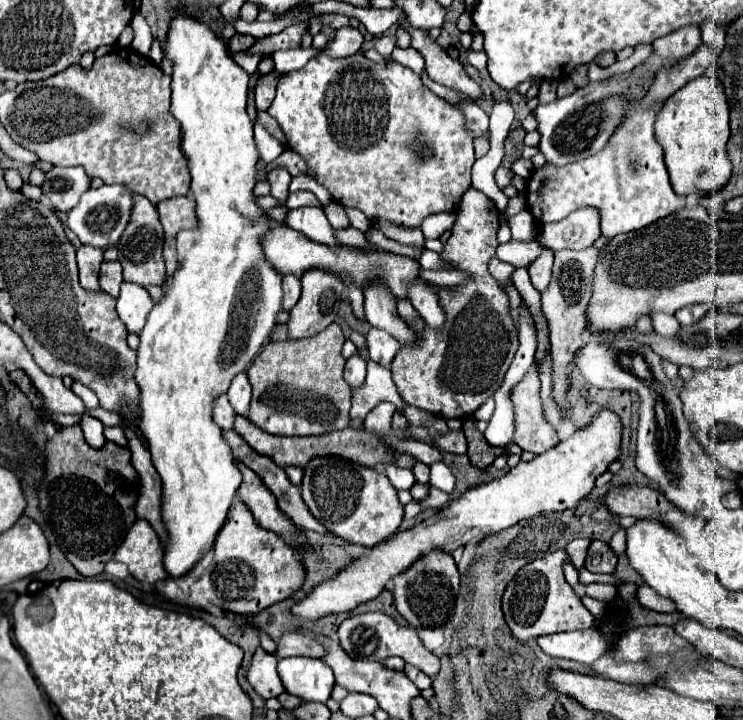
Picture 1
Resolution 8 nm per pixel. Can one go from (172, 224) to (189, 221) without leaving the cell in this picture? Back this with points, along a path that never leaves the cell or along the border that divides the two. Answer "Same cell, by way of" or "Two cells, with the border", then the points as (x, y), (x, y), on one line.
Same cell, by way of (180, 224)

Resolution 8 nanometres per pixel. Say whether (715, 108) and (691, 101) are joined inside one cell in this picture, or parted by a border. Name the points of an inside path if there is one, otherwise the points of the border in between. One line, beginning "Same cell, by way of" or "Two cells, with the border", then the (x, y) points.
Same cell, by way of (711, 106)

